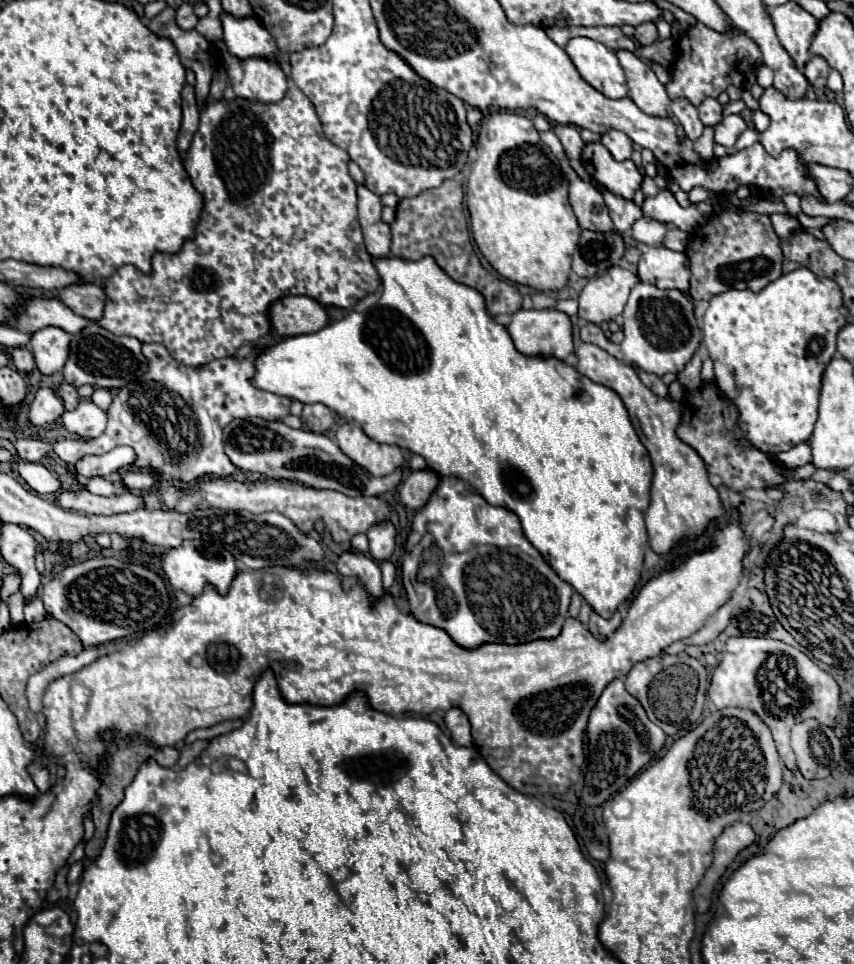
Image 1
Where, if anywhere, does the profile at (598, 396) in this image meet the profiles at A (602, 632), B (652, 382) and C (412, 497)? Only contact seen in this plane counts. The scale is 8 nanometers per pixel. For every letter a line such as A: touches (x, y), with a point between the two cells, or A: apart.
A: touches (603, 616)
B: apart
C: touches (434, 471)

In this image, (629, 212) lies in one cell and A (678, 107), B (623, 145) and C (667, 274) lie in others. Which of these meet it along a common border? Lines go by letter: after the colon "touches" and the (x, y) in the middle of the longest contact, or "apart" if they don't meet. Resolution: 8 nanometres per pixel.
A: apart
B: apart
C: apart

